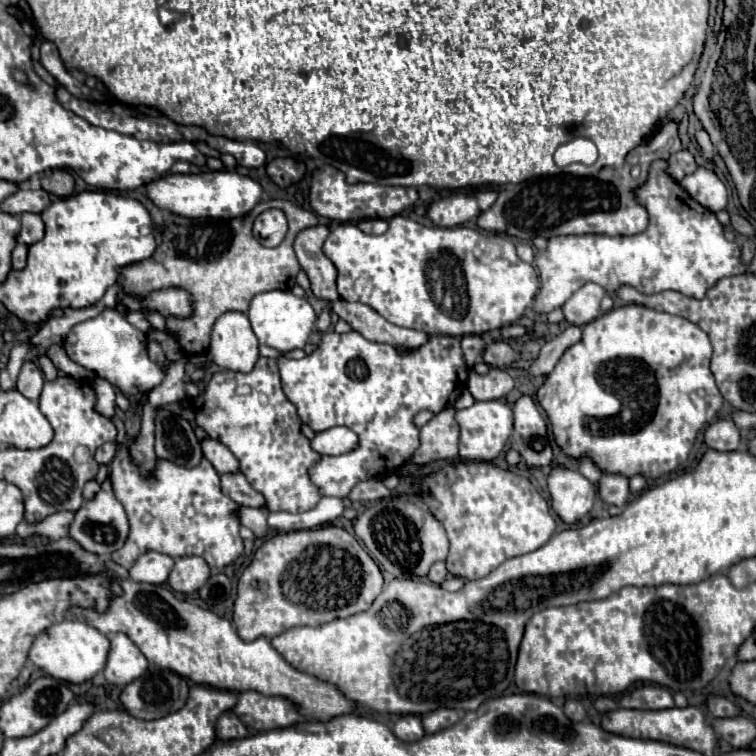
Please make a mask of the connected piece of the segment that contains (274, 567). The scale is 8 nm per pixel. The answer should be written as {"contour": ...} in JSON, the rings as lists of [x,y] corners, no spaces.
{"contour":[[[318,527],[308,531],[292,531],[276,535],[256,551],[252,563],[244,569],[238,587],[236,587],[236,603],[234,603],[234,625],[238,629],[240,639],[256,641],[258,637],[274,639],[294,625],[322,625],[334,619],[350,617],[354,613],[362,613],[370,609],[374,599],[382,591],[382,573],[372,557],[364,551],[354,535],[338,527]]]}

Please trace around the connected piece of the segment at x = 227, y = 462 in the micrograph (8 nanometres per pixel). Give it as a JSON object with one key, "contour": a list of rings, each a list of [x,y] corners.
{"contour":[[[206,439],[206,441],[202,441],[202,451],[204,451],[204,457],[216,467],[218,473],[230,475],[230,473],[240,471],[238,459],[222,443],[216,443],[214,439]]]}

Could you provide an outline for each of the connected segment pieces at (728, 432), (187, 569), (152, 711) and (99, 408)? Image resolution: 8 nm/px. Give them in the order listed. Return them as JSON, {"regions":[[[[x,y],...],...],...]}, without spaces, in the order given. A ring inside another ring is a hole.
{"regions":[[[[716,421],[706,427],[704,441],[710,449],[716,451],[736,451],[740,445],[740,429],[734,421]]],[[[180,557],[168,575],[168,585],[178,593],[198,591],[210,575],[210,567],[202,557]]],[[[150,667],[142,677],[126,685],[120,701],[132,717],[152,721],[178,711],[188,697],[186,687],[186,679],[174,671]]],[[[97,378],[93,383],[93,389],[97,395],[94,410],[97,413],[106,415],[106,418],[112,418],[115,415],[116,393],[112,385],[106,379]]]]}

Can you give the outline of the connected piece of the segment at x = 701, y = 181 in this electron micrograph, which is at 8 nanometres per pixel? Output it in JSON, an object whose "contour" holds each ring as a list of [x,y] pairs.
{"contour":[[[698,167],[692,175],[686,175],[680,181],[680,187],[692,197],[696,199],[702,207],[718,213],[726,207],[728,203],[728,193],[724,183],[716,177],[714,171]]]}

